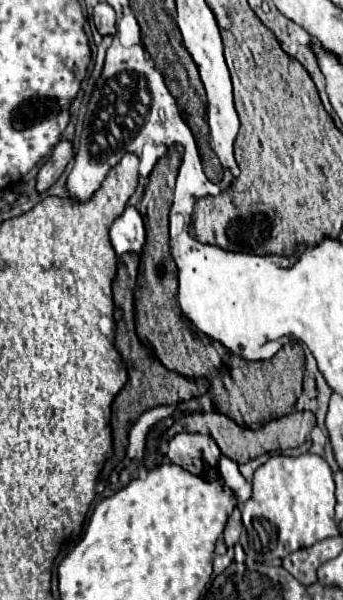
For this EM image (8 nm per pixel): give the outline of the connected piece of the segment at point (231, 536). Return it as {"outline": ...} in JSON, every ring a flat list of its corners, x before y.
{"outline":[[234,510,232,512,232,516,228,518,228,524,226,524,226,528,224,528,224,542,226,542,226,546,230,548,230,546,234,546,236,542,238,542,238,536,240,536,242,531,242,518,240,510]]}

